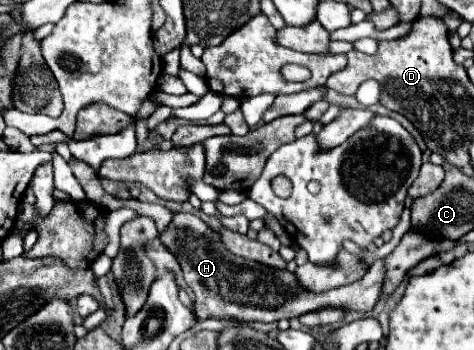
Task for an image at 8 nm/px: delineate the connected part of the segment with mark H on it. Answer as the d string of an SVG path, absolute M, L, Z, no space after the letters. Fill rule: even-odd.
M176 213L168 229L160 235L160 239L180 261L184 279L196 295L194 309L200 321L208 317L218 317L242 323L252 321L270 323L300 317L304 313L312 313L312 309L326 309L328 305L342 305L342 309L348 311L368 313L380 299L384 279L382 259L376 259L370 271L364 275L364 279L352 285L328 289L324 293L310 293L308 289L304 289L304 285L300 285L300 281L296 281L296 273L288 269L268 267L228 253L220 235L192 213Z

